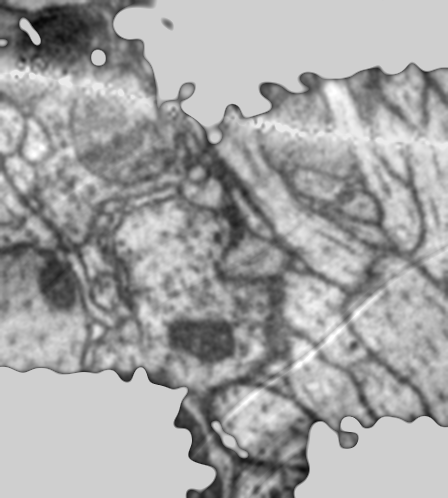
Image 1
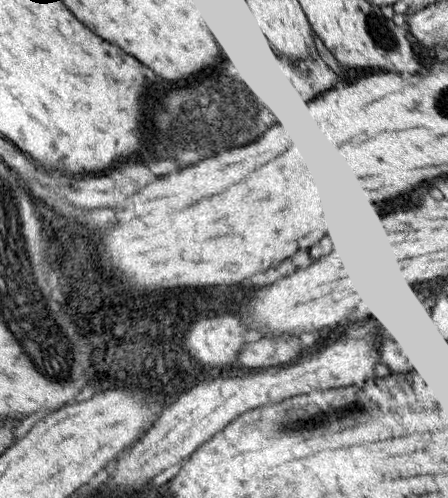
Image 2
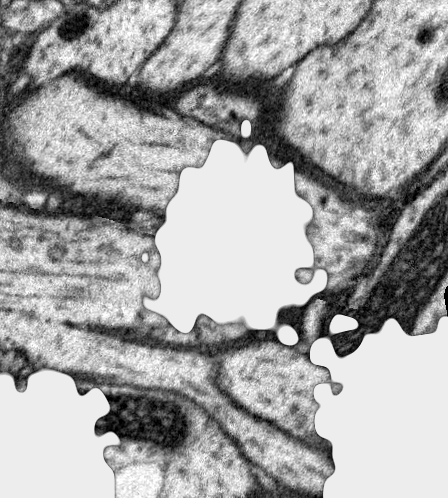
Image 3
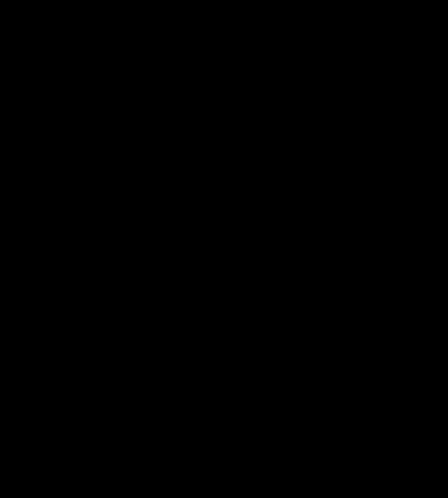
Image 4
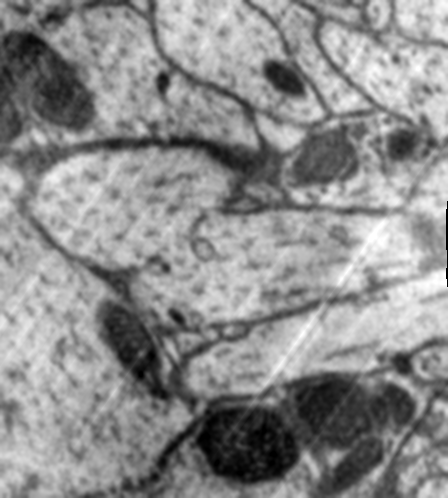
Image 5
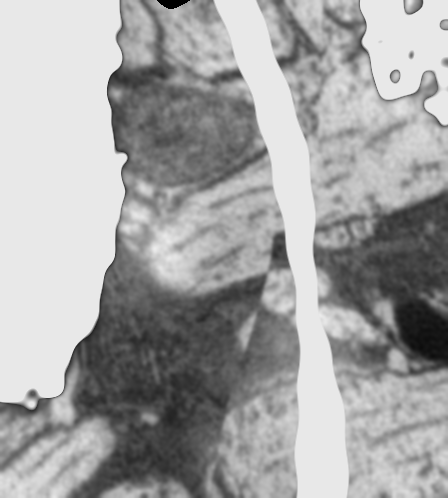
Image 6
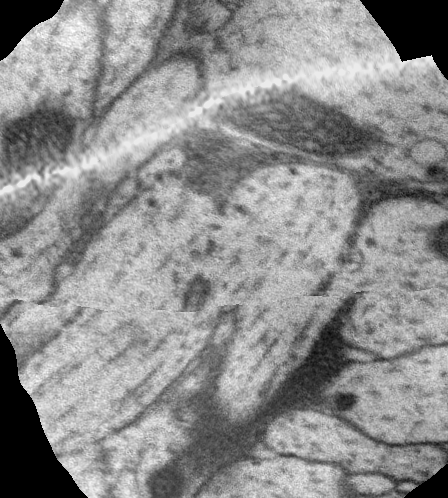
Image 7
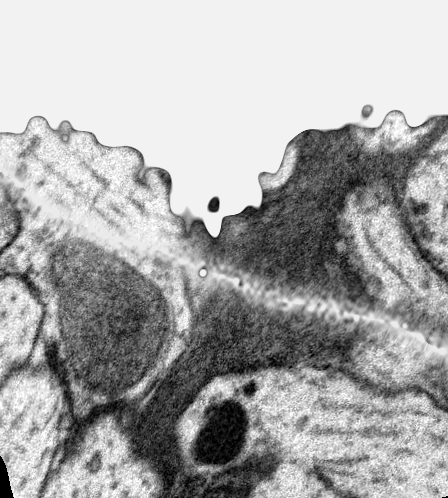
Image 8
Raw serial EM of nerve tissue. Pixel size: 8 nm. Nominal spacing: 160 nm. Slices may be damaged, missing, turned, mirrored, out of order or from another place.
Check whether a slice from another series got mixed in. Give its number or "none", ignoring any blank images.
1

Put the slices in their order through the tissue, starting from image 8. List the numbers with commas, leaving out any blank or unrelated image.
8, 6, 2, 3, 7, 5

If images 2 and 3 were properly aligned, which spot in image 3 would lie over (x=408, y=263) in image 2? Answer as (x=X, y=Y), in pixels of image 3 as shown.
(x=49, y=295)

